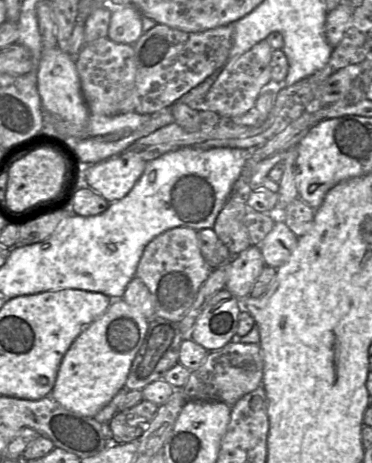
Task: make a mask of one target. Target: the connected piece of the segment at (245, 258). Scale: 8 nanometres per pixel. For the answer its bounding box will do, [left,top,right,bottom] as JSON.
[225,246,264,299]

